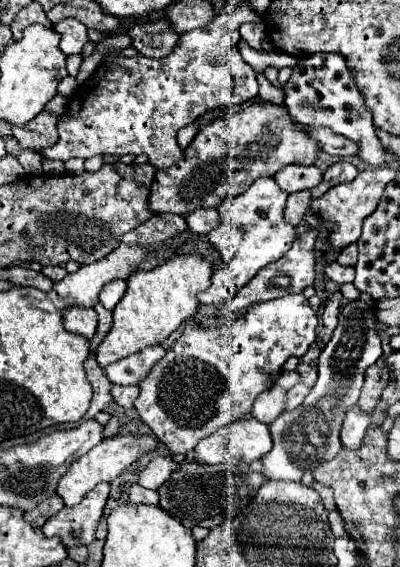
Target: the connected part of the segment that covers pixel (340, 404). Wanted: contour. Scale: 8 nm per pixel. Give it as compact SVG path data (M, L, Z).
M359 297L349 301L339 315L339 325L319 357L319 379L307 399L293 411L281 413L269 427L273 435L273 449L261 457L267 481L301 481L303 473L317 469L321 463L333 459L341 449L339 429L345 413L357 403L363 375L381 355L381 337L375 317L377 301L373 297Z

